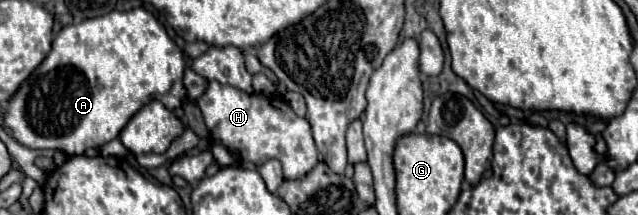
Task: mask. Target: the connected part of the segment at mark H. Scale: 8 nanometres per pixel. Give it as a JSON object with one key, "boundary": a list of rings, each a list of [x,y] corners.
{"boundary":[[[213,80],[197,104],[211,134],[221,140],[227,150],[239,152],[245,160],[255,162],[257,166],[269,158],[277,158],[283,164],[285,178],[295,180],[319,162],[319,152],[311,136],[311,124],[307,118],[297,116],[285,100],[275,100],[263,94],[245,94],[233,86]]]}

